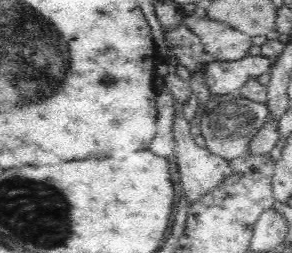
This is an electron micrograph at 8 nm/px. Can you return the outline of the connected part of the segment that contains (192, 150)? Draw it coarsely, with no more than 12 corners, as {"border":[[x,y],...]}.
{"border":[[178,101],[173,135],[189,206],[232,176],[230,160],[196,145]]}

